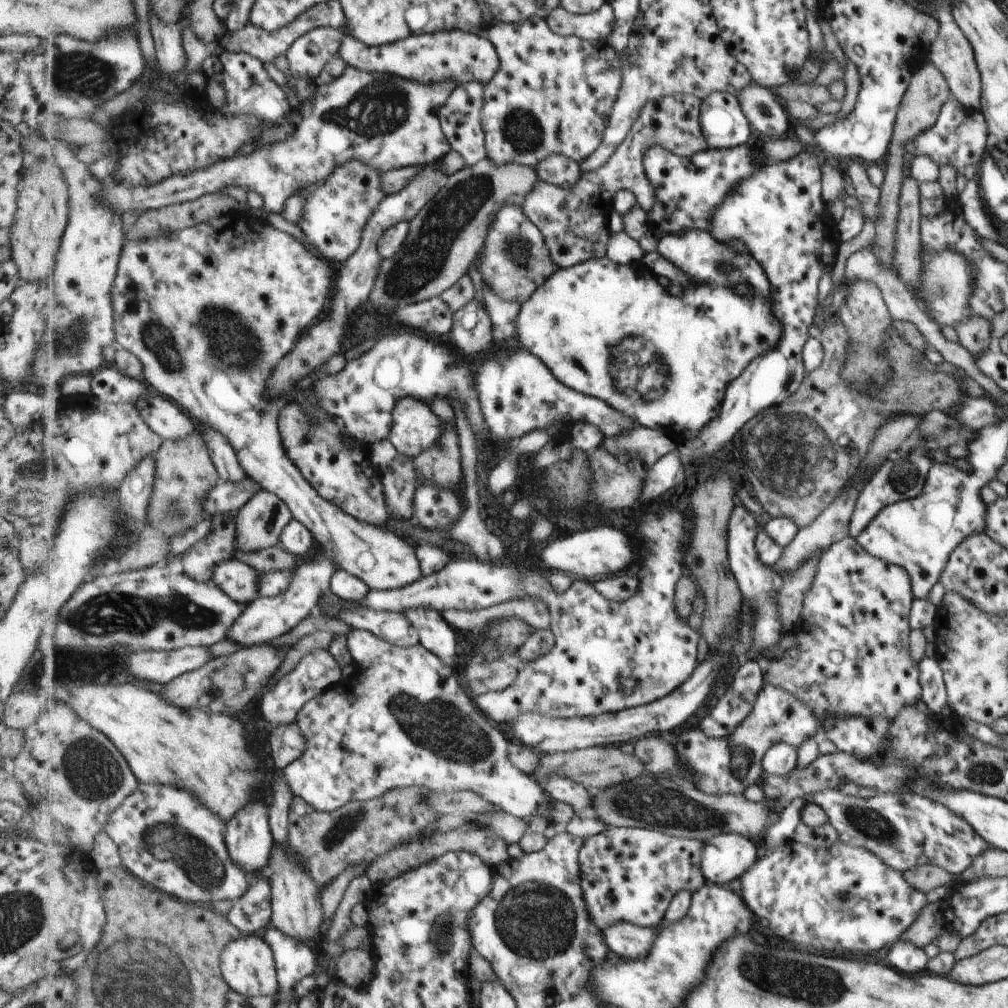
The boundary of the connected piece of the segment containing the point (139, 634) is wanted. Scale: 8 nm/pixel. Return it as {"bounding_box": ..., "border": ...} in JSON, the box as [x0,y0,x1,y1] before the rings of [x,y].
{"bounding_box":[42,562,247,651],"border":[[[159,562],[158,564],[151,565],[150,567],[145,567],[144,569],[139,569],[138,571],[127,571],[125,573],[117,573],[111,576],[94,577],[92,581],[84,582],[76,593],[71,597],[71,600],[65,604],[64,608],[60,610],[60,617],[56,624],[57,630],[55,636],[53,632],[47,632],[45,638],[42,640],[43,648],[54,648],[58,651],[71,651],[73,648],[79,648],[79,646],[91,646],[91,648],[111,648],[115,644],[119,646],[129,646],[135,651],[146,651],[146,650],[166,650],[170,651],[175,648],[185,648],[191,645],[192,647],[207,647],[221,642],[224,638],[228,636],[228,630],[231,625],[241,617],[247,605],[235,602],[221,587],[217,584],[209,583],[198,583],[196,579],[189,578],[187,575],[180,573],[175,574],[175,572],[170,572],[165,563]]]}

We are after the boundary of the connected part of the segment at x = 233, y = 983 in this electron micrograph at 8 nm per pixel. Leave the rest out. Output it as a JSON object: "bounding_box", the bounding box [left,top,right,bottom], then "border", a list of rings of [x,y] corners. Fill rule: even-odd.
{"bounding_box":[221,934,280,998],"border":[[[262,934],[243,935],[239,940],[231,941],[222,952],[221,968],[230,988],[246,997],[276,998],[280,993],[276,957]]]}

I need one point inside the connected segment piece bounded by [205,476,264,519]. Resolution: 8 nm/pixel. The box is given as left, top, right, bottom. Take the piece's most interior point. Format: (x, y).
(227, 497)

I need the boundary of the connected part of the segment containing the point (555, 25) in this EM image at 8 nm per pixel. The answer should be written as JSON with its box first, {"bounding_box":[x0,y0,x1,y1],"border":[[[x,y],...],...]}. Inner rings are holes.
{"bounding_box":[547,3,616,41],"border":[[[611,3],[584,15],[571,14],[565,7],[557,7],[547,16],[548,25],[561,36],[578,36],[588,41],[605,41],[616,28],[616,14]]]}

